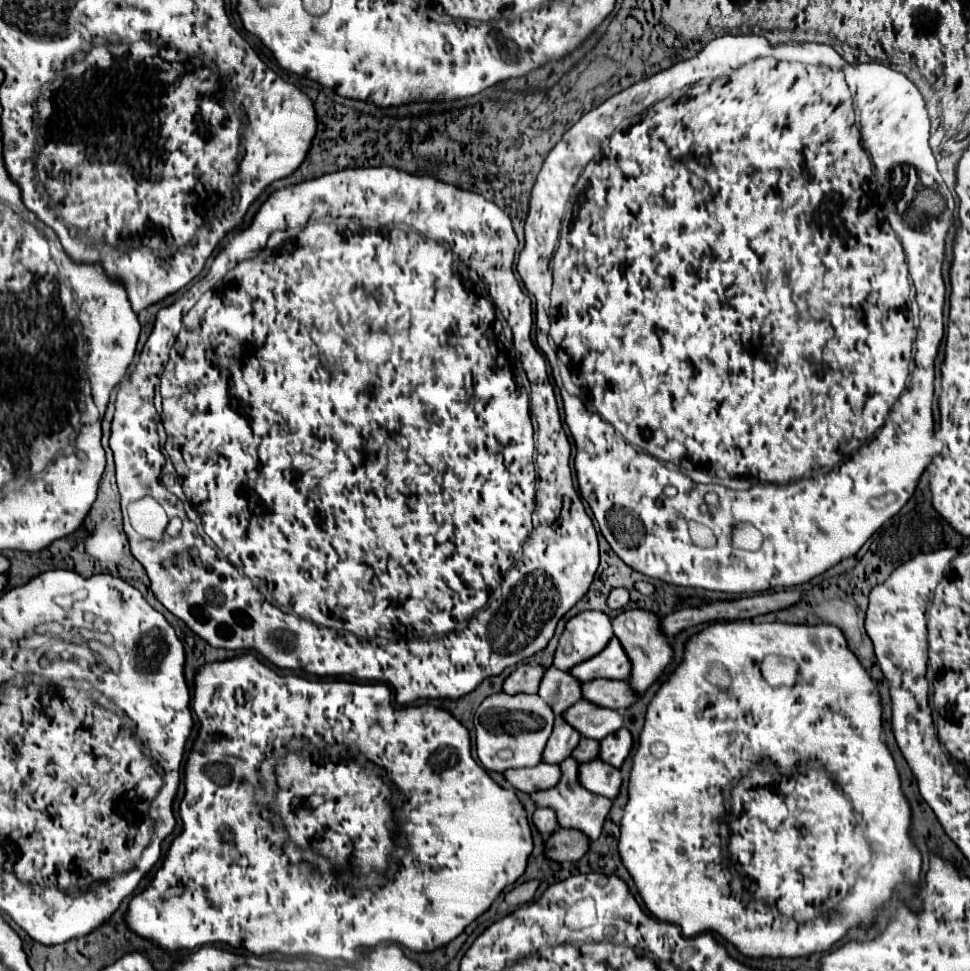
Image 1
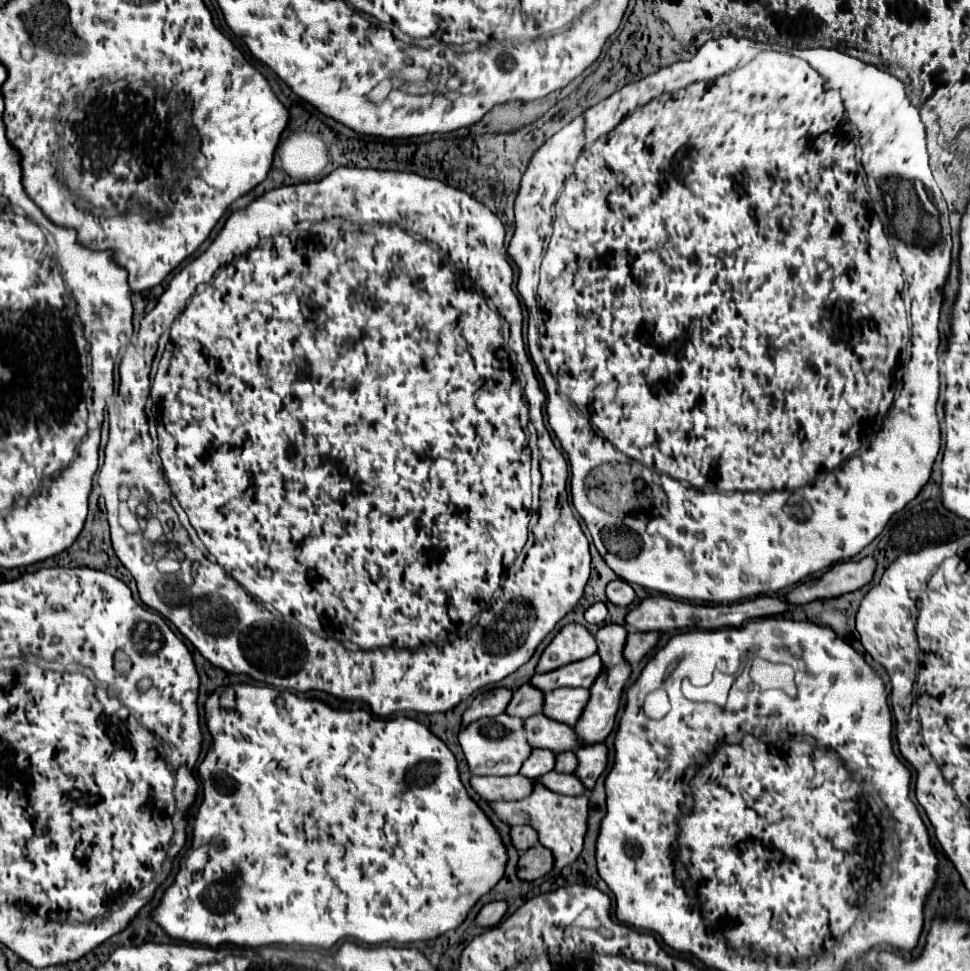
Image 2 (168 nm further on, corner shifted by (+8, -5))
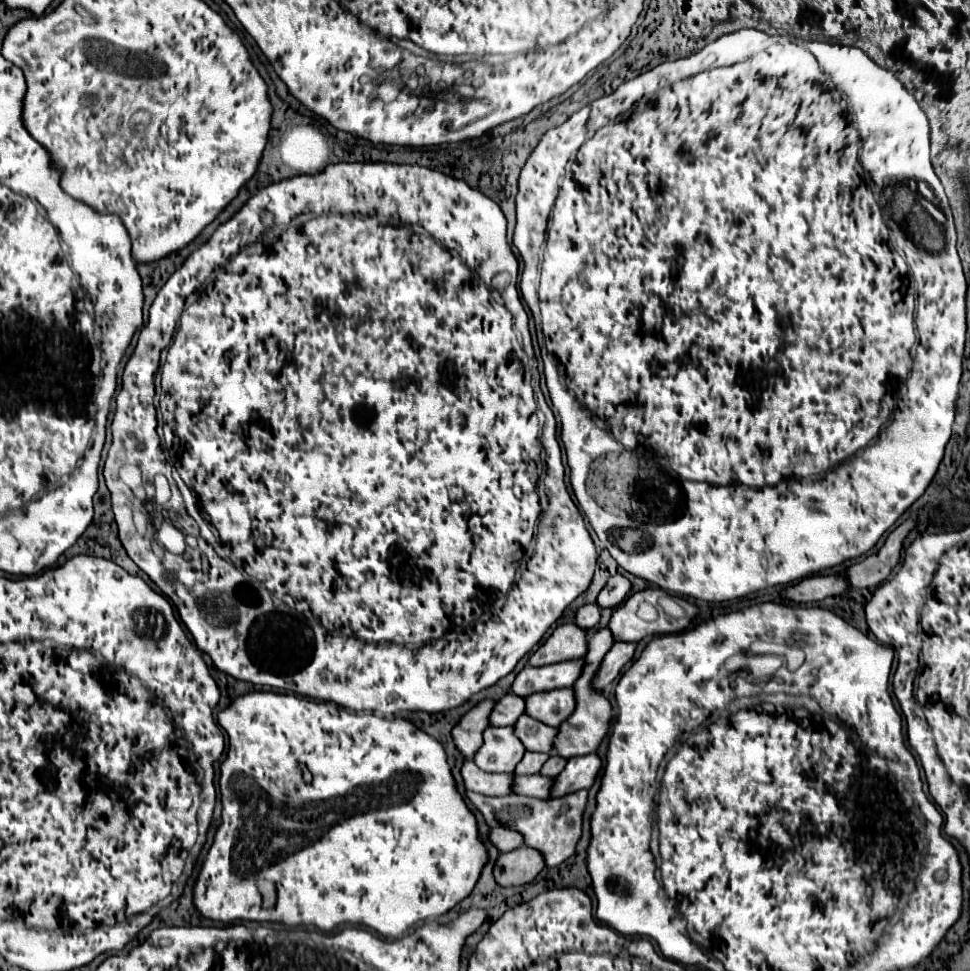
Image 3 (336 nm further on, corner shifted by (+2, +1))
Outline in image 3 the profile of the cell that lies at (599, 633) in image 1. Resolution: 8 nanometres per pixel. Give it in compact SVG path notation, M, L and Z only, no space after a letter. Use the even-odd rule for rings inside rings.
M567 623L559 625L549 639L529 657L529 665L543 667L551 663L571 661L585 657L585 645L587 645L587 633L583 629L577 629L577 625Z

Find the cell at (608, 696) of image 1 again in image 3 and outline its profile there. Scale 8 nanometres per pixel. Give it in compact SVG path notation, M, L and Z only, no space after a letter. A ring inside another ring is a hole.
M553 689L525 697L525 713L549 727L561 725L573 713L573 689Z

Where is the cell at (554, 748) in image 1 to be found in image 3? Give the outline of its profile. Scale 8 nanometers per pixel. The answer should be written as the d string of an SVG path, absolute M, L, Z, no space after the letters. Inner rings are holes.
M525 753L521 763L515 767L515 775L535 775L543 767L543 763L549 759L547 753Z

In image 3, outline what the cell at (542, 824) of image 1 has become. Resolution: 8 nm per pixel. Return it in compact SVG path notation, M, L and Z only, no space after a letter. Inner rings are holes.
M495 827L489 831L489 841L499 849L499 851L513 851L517 847L523 845L521 841L521 835L517 831L511 831L511 829L505 829L505 827Z

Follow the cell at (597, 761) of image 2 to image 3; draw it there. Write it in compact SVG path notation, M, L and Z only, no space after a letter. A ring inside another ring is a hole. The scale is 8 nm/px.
M595 753L569 759L565 769L553 781L549 797L553 799L553 797L563 797L567 793L579 791L579 789L589 789L599 769L601 769L601 759Z

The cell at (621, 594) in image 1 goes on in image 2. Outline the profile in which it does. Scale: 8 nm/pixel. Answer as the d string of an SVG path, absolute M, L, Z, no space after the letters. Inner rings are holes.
M603 601L593 603L593 605L585 611L585 619L587 619L589 623L603 623L605 617L607 617L607 605L605 605Z

